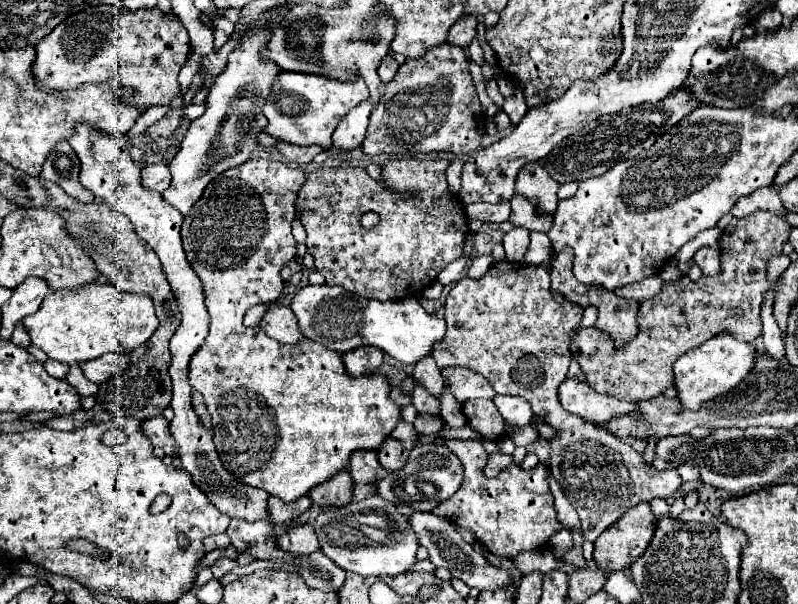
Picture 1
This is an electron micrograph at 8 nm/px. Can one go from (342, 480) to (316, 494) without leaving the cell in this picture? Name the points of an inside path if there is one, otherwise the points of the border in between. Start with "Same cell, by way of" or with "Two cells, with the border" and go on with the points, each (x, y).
Same cell, by way of (329, 489)

